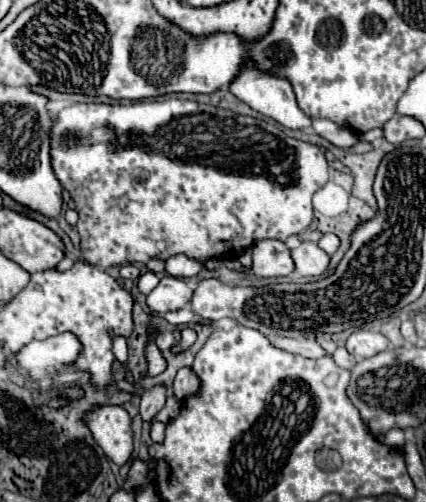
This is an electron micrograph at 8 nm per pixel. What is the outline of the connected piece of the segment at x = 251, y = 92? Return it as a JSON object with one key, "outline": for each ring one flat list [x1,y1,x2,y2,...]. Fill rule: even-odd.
{"outline":[[252,60,244,62,244,68,240,68,240,76,236,76,236,80,232,80,232,84,228,86,228,90,242,102,246,102,252,110,276,120,278,124,286,126,286,128,302,128,302,126,310,126,310,118,298,108,296,104,296,96,292,90,292,84,284,78,276,78,272,76,272,72,264,72,258,70,256,64,252,64]]}

